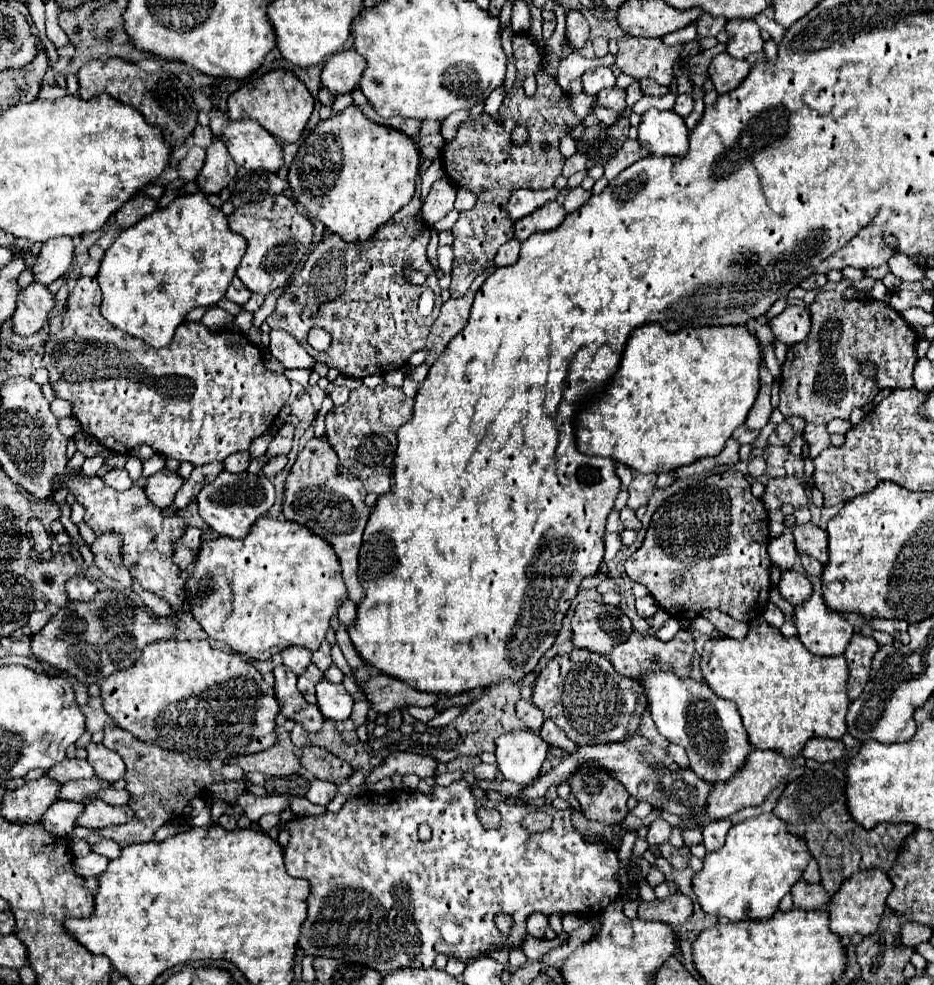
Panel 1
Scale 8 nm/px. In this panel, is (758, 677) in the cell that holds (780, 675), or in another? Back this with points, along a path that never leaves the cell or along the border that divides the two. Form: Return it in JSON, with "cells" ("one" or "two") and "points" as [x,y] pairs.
{"cells":"one","points":[[769,677]]}

